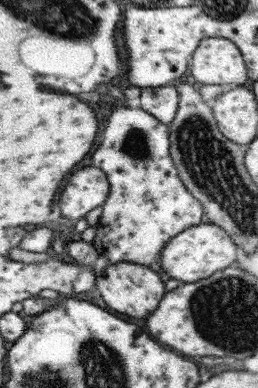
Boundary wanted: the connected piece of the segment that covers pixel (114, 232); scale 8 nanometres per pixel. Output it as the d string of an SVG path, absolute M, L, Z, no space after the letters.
M115 105L109 115L107 127L97 141L97 149L93 153L93 165L101 168L111 183L111 195L103 206L103 215L95 228L96 236L93 248L101 257L109 260L110 265L117 263L139 263L155 265L161 261L165 247L183 231L191 226L201 225L205 221L204 204L197 199L188 185L181 179L180 169L172 159L171 128L160 119L141 113L126 113Z

